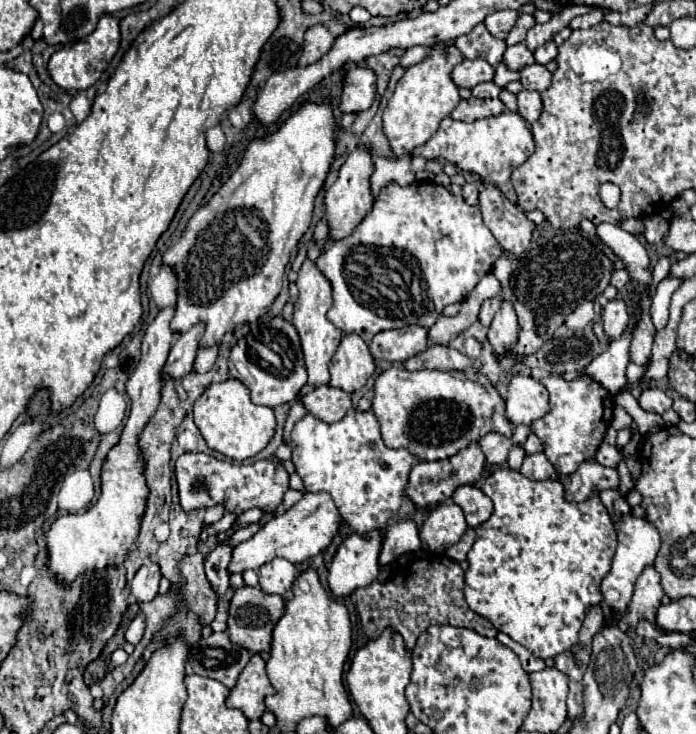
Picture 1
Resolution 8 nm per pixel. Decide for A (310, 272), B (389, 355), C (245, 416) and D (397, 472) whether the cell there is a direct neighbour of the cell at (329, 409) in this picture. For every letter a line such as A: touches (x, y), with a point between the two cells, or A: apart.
A: touches (321, 384)
B: apart
C: apart
D: touches (329, 422)

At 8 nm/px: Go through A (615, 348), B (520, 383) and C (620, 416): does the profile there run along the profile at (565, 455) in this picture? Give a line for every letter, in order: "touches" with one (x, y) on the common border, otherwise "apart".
A: touches (599, 384)
B: touches (548, 402)
C: touches (612, 414)

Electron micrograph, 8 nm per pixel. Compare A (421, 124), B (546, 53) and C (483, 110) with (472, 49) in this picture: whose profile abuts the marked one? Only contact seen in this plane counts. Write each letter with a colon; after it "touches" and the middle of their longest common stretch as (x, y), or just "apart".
A: touches (458, 50)
B: apart
C: apart

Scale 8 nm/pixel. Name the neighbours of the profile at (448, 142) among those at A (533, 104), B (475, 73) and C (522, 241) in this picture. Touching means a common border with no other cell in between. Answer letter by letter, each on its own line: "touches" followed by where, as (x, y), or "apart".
A: touches (523, 117)
B: apart
C: touches (501, 192)

